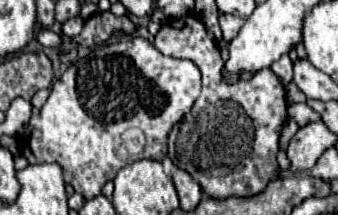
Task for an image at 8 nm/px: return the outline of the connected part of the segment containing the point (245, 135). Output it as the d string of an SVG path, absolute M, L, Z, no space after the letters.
M196 16L162 24L154 46L164 56L192 60L202 72L202 94L192 106L192 122L180 122L178 130L170 132L170 160L186 170L210 198L260 194L268 182L276 180L278 138L288 120L288 102L280 78L270 68L264 68L244 84L226 84L220 72L224 66L220 52Z

